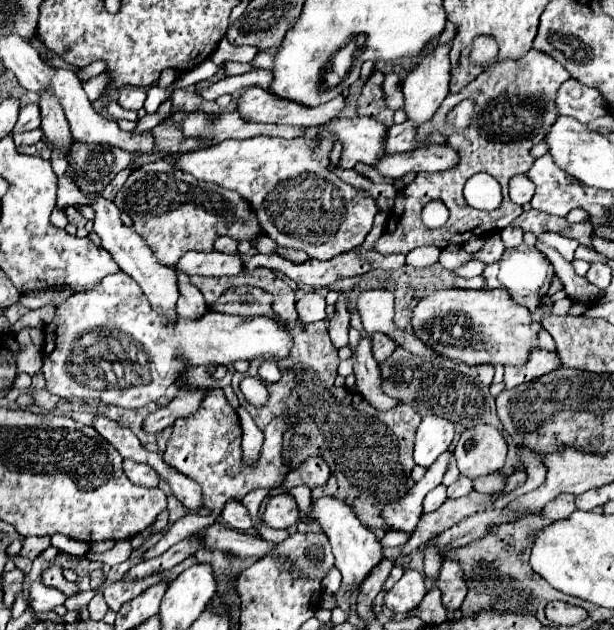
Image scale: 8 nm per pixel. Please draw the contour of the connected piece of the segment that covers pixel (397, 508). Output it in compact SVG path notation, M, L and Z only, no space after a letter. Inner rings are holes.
M445 451L423 475L423 479L419 483L415 483L415 487L409 489L409 493L405 493L399 501L395 503L387 503L381 509L381 519L385 521L385 525L391 531L405 531L411 533L419 521L419 517L423 515L423 497L441 483L443 473L447 469L451 453Z

